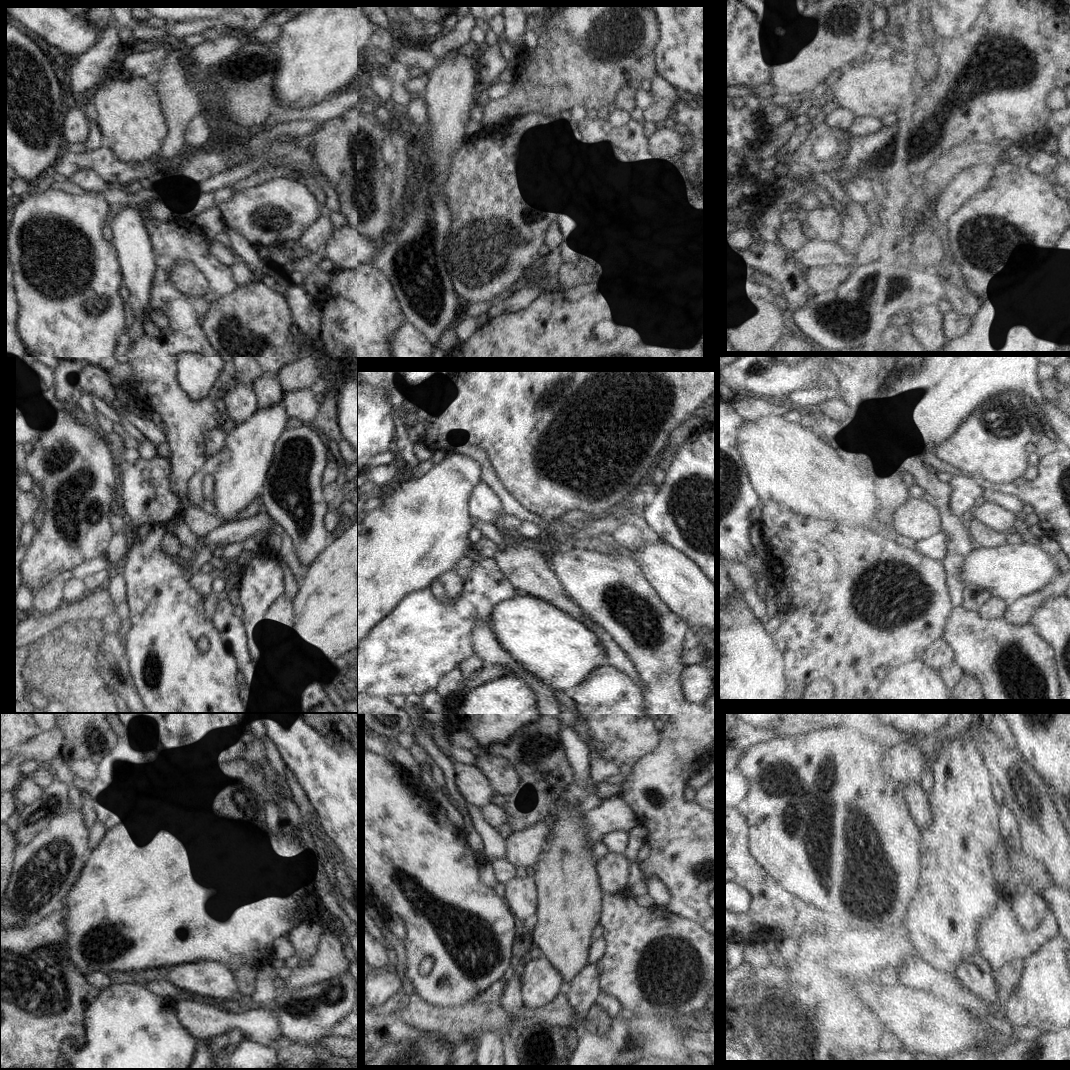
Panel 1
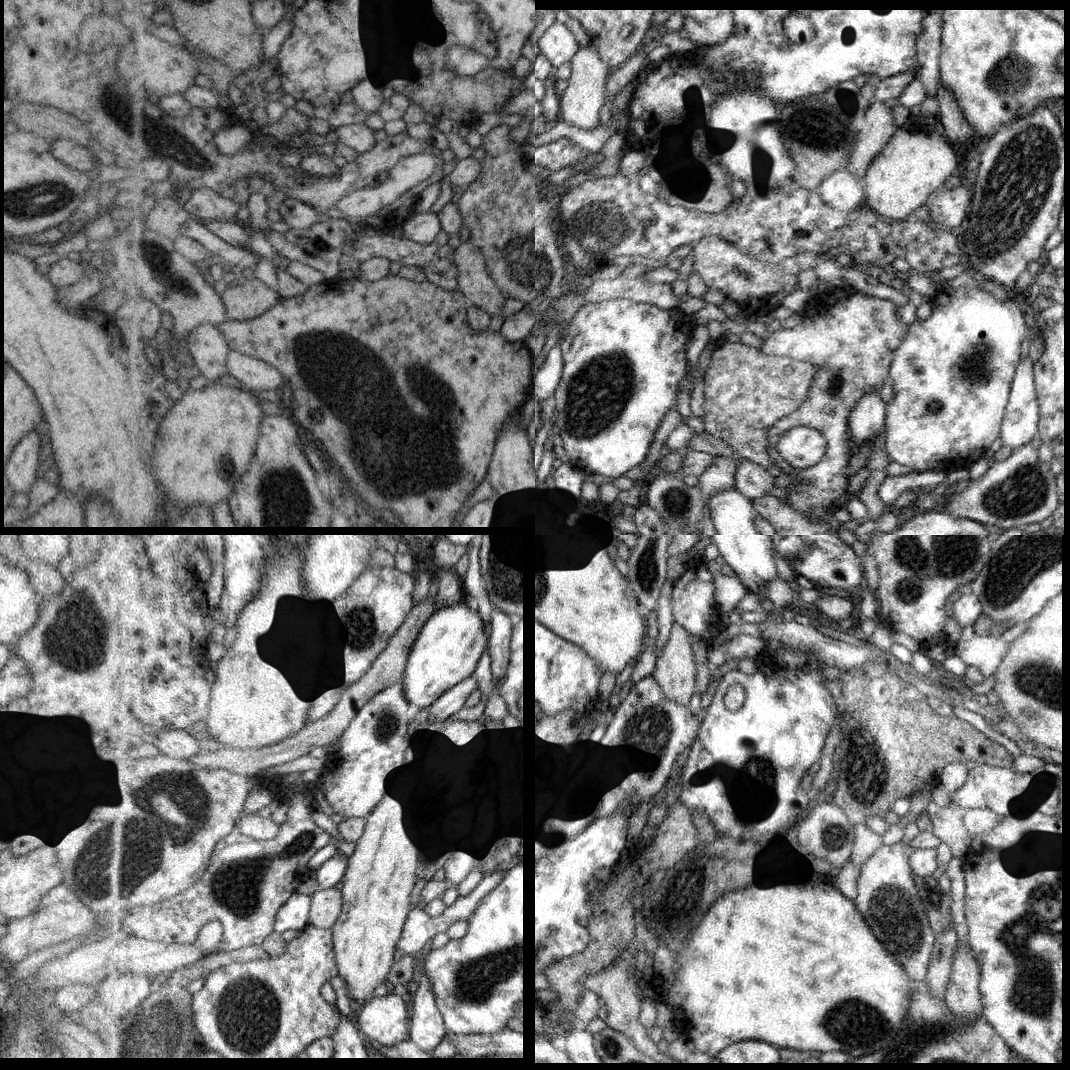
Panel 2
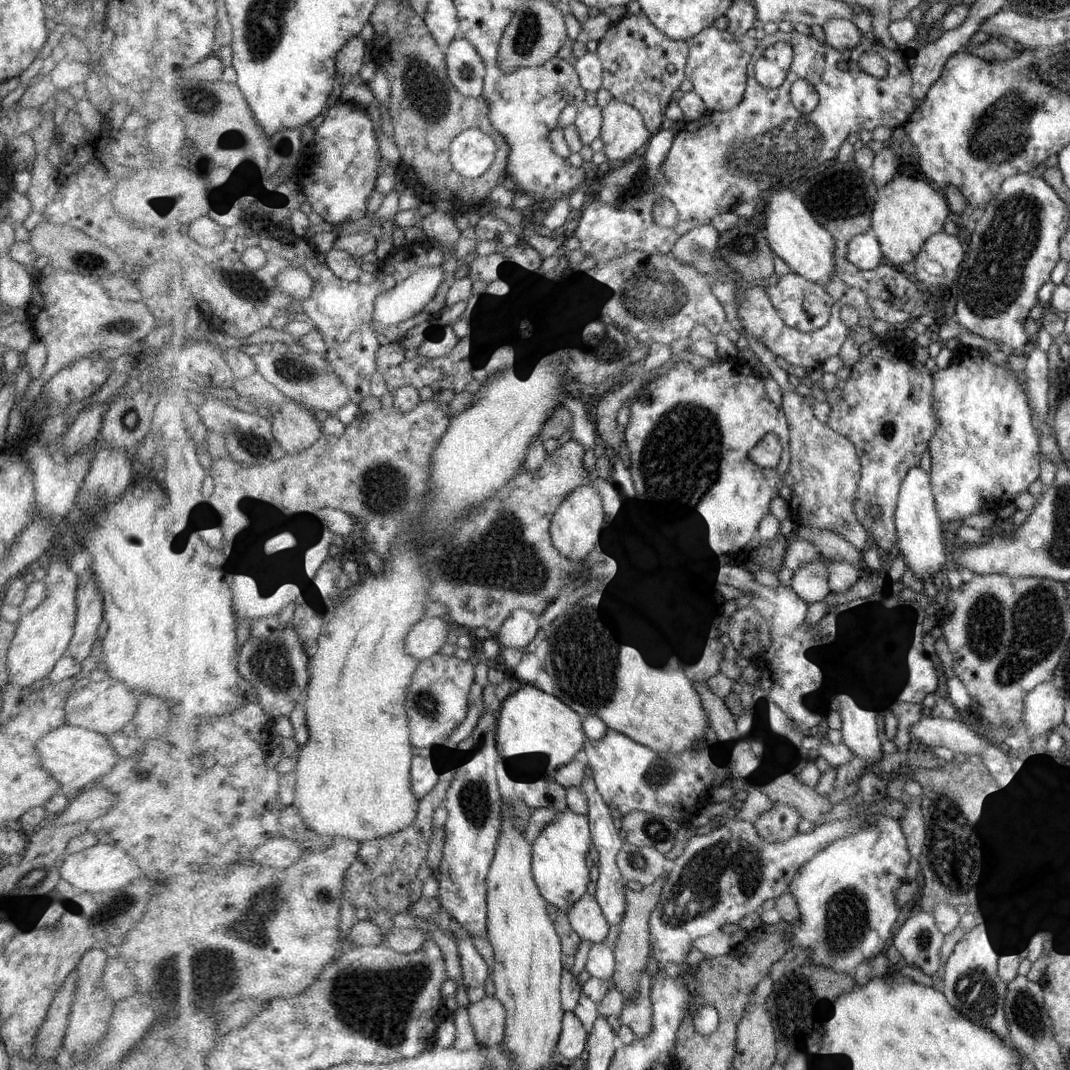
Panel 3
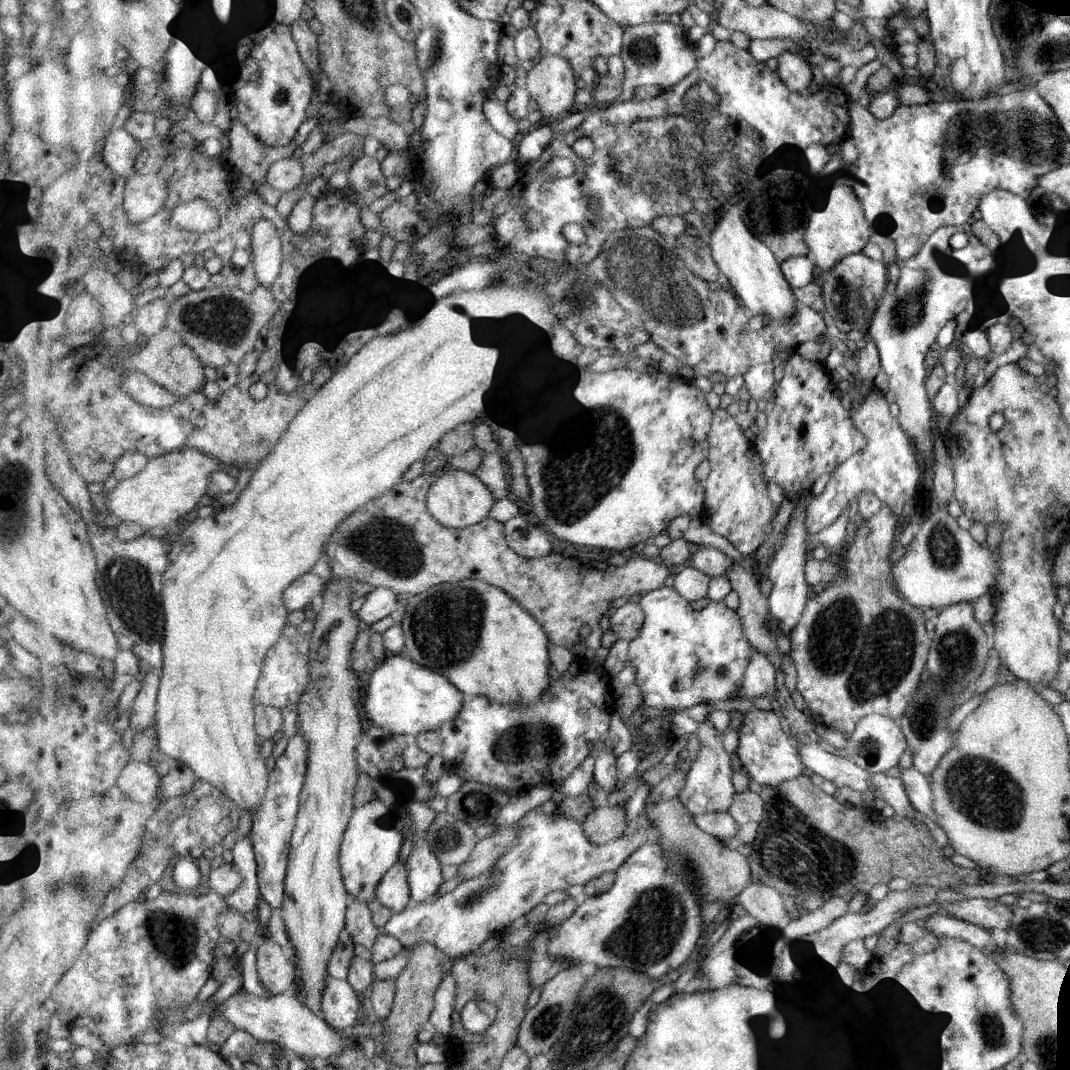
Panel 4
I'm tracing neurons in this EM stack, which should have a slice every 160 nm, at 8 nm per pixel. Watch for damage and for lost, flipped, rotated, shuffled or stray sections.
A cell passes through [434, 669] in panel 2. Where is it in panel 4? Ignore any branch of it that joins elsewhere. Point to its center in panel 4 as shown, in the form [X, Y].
[402, 696]

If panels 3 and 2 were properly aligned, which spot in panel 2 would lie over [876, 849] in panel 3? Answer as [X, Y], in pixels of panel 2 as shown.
[781, 732]

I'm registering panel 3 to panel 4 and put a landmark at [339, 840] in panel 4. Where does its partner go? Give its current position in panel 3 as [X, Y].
[535, 874]

